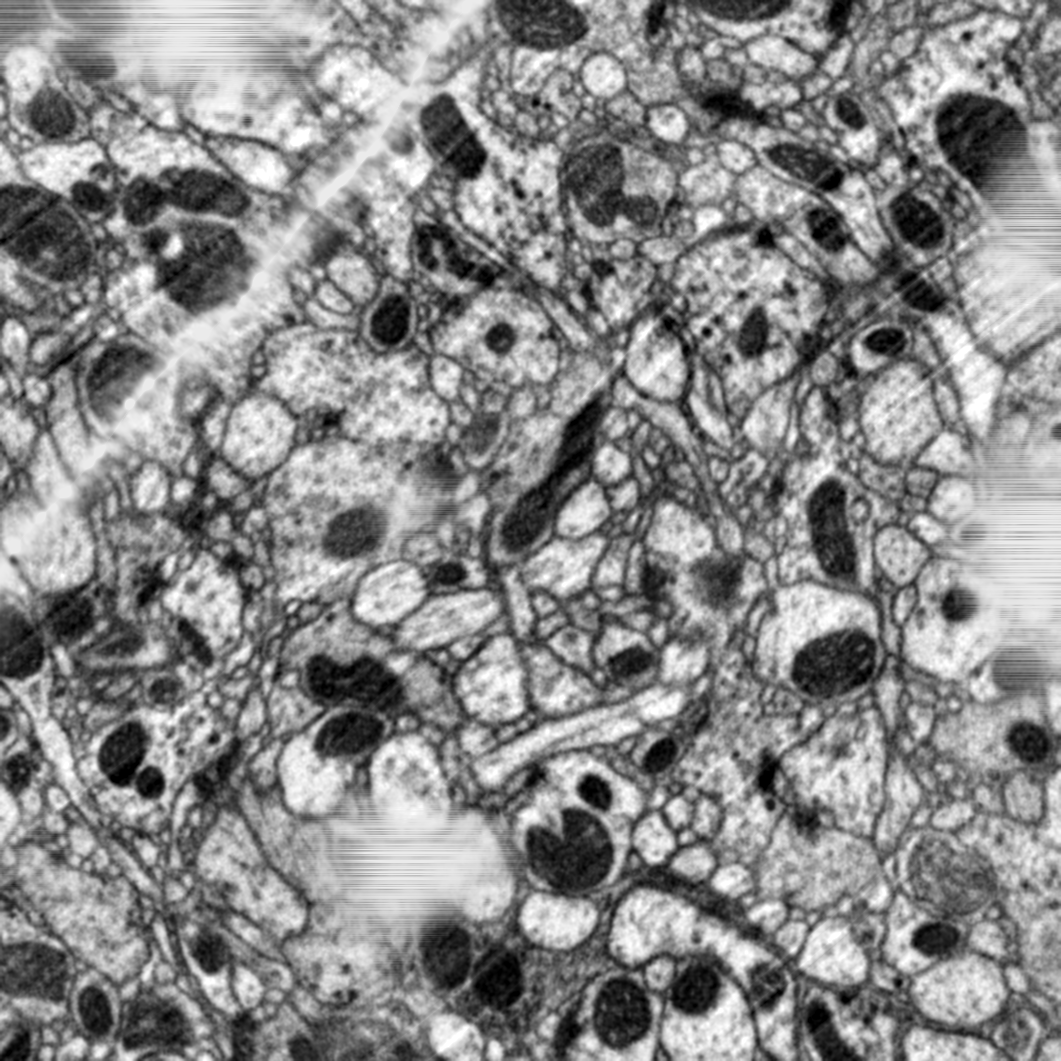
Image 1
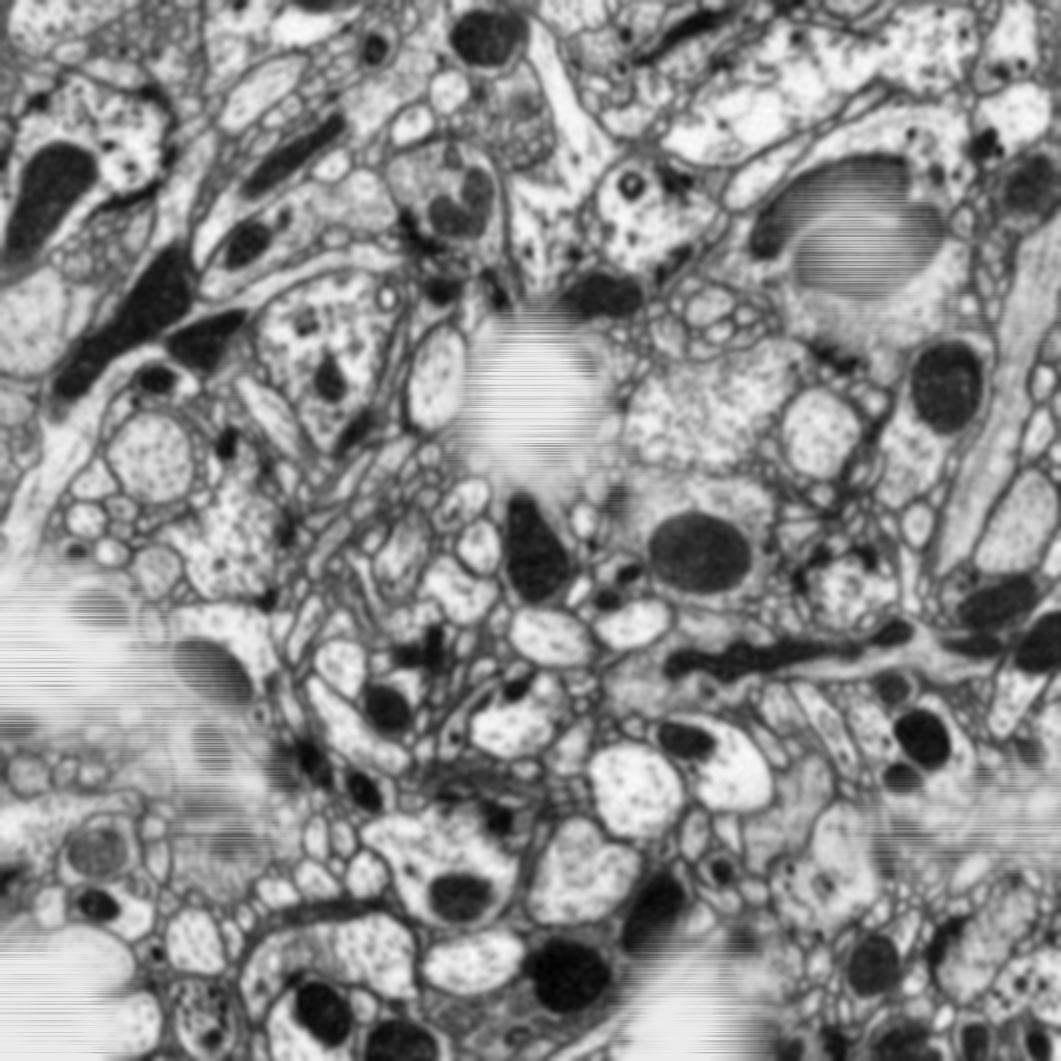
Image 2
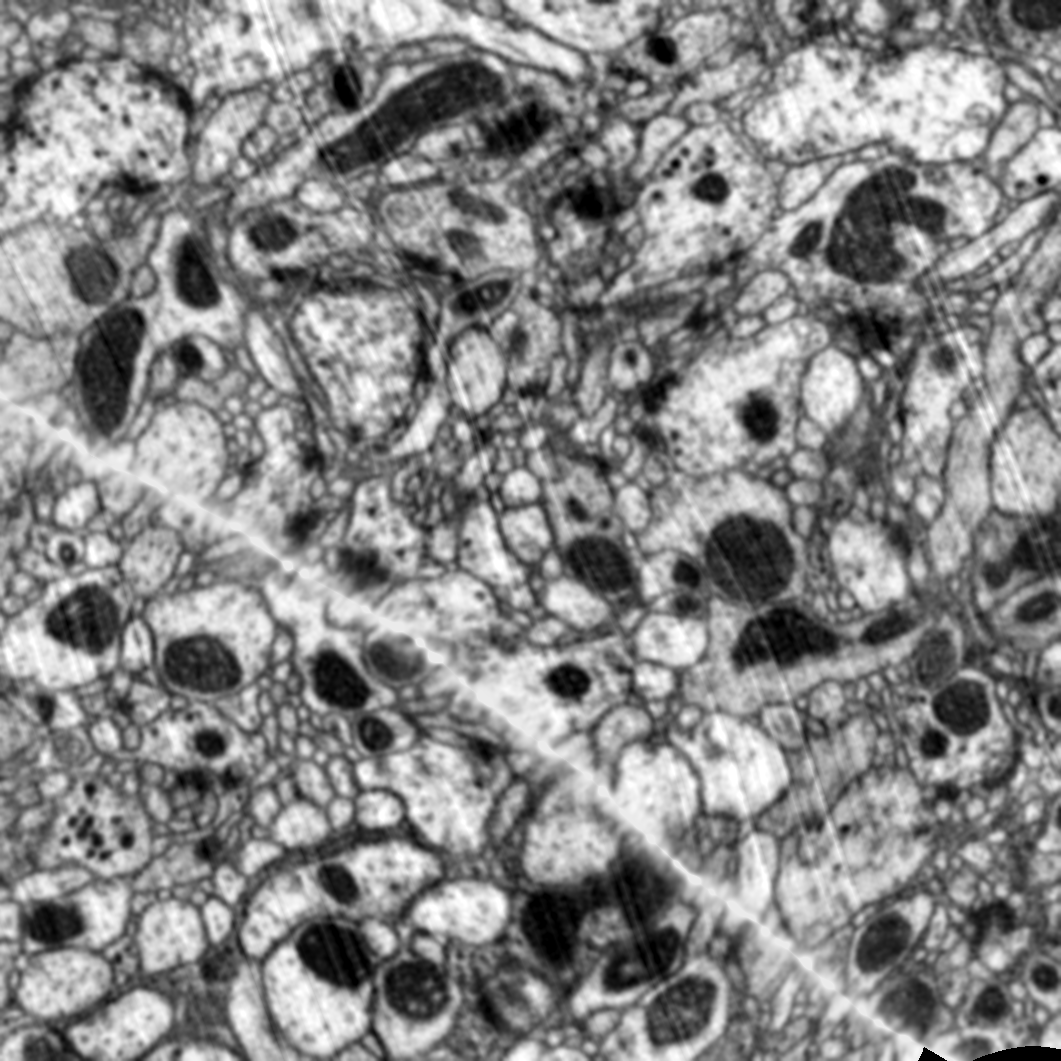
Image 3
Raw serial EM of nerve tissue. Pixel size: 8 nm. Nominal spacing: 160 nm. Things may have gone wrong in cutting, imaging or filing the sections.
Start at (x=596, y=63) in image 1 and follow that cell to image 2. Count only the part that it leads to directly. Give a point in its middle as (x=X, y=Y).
(x=448, y=91)

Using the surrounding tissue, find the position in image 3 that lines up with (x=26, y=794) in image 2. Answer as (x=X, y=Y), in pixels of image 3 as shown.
(x=2, y=819)

